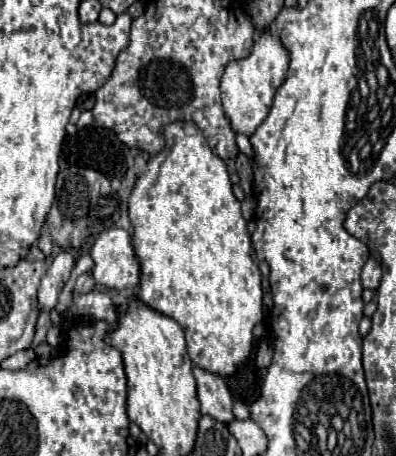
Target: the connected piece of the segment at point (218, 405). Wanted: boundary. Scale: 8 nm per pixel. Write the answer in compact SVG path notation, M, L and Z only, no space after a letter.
M197 365L193 367L193 375L197 379L197 397L201 403L201 415L209 415L215 421L225 421L225 423L233 421L231 413L233 399L225 385L225 379Z

